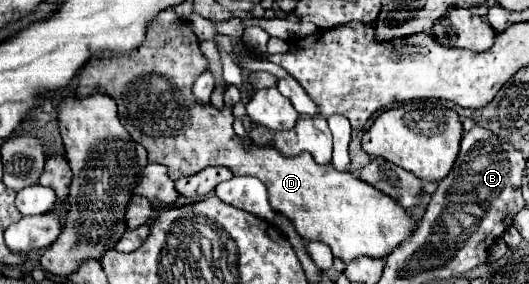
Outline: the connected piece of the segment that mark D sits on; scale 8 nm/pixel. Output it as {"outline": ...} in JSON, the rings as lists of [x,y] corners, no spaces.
{"outline":[[[150,22],[146,30],[146,38],[138,50],[132,54],[106,54],[88,60],[86,68],[80,70],[78,98],[92,94],[96,88],[102,88],[110,98],[114,98],[118,106],[118,118],[122,126],[128,130],[132,140],[142,144],[148,152],[148,160],[162,164],[168,168],[168,176],[178,180],[182,176],[194,176],[210,166],[226,166],[234,176],[254,176],[264,182],[268,188],[270,206],[282,216],[290,218],[302,238],[308,242],[324,242],[332,248],[332,254],[342,262],[350,262],[356,256],[374,256],[386,258],[402,240],[406,240],[414,230],[414,220],[404,214],[398,202],[392,202],[390,196],[384,196],[352,172],[340,172],[334,166],[320,166],[308,152],[296,156],[284,156],[274,146],[264,144],[258,146],[254,142],[246,144],[240,140],[232,128],[234,116],[230,108],[218,110],[212,104],[200,104],[192,94],[192,84],[196,78],[208,68],[206,58],[198,48],[198,38],[190,32],[186,24],[172,22],[162,30],[158,22]]]}

